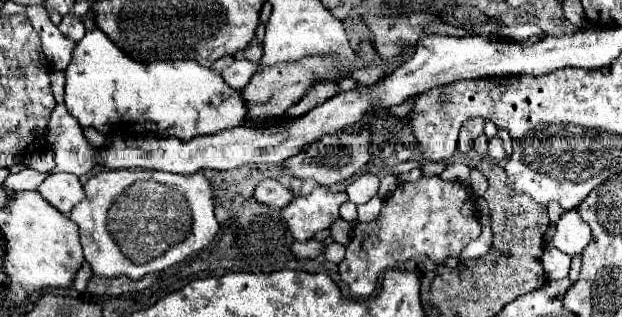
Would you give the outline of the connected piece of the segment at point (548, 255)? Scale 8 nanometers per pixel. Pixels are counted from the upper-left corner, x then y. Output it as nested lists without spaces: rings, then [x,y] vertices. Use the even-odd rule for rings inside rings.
[[[546,245],[542,255],[542,266],[548,279],[564,279],[568,277],[571,257],[558,251],[553,245]]]

